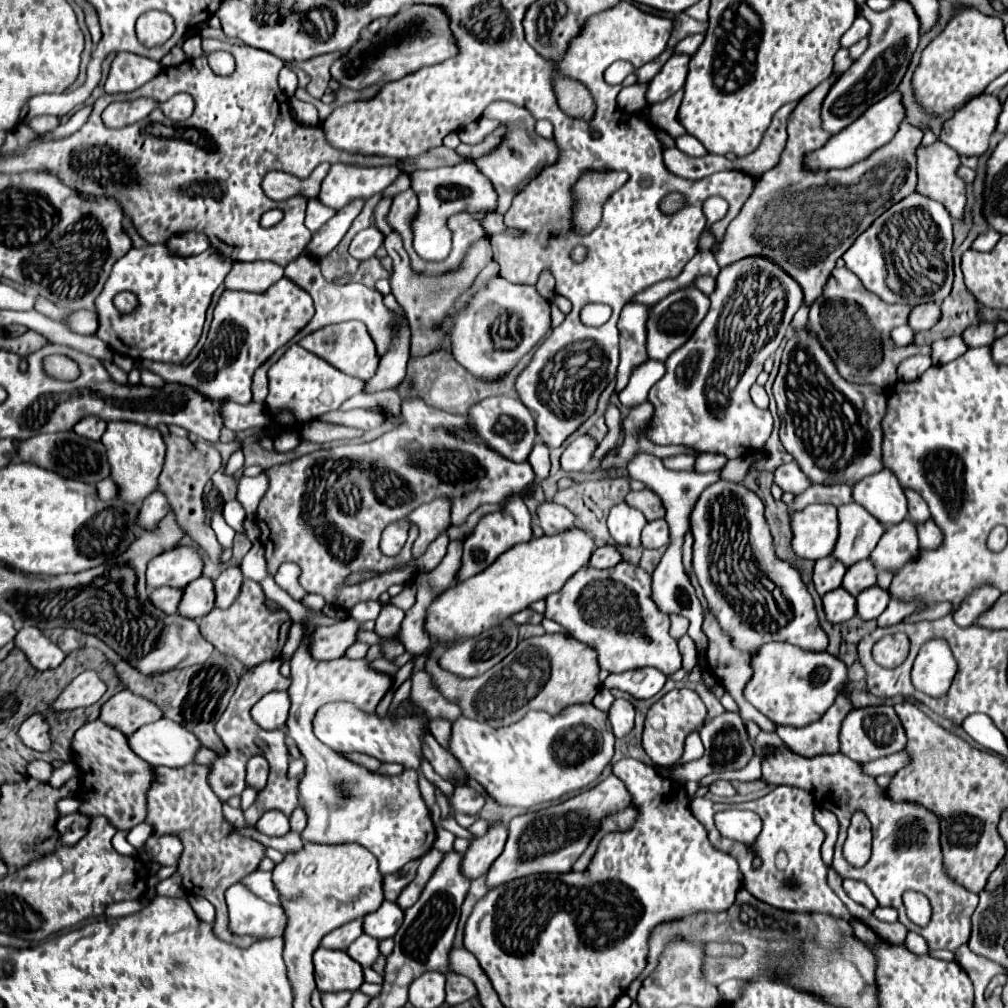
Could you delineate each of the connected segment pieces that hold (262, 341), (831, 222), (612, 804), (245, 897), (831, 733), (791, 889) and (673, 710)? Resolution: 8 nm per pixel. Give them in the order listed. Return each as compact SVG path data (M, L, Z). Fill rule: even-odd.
M281 277L263 293L249 291L223 291L211 321L211 331L203 353L191 365L169 365L155 361L135 361L137 367L149 369L163 377L167 383L189 385L203 397L233 403L251 403L251 377L255 369L273 355L275 349L283 347L299 329L303 329L313 315L311 295L289 277Z
M825 79L809 93L791 113L787 127L787 145L779 163L765 171L739 215L729 223L723 241L713 255L719 267L743 259L743 255L765 255L775 259L801 287L805 303L811 305L821 293L837 259L855 243L855 239L891 205L911 195L917 187L917 147L923 133L903 121L895 137L873 151L863 163L849 169L827 173L805 173L795 161L795 151L813 151L822 147L832 135L819 129L819 107L835 79Z
M609 775L593 789L583 791L559 805L551 805L541 811L531 811L513 817L509 823L509 837L505 843L505 851L495 859L495 863L485 875L487 889L495 889L503 883L509 883L517 877L527 877L531 873L571 871L573 863L585 851L591 835L595 833L595 823L599 823L599 819L607 815L607 811L615 811L615 807L629 807L629 803L631 797L627 795L623 783L619 783L615 775Z
M235 883L227 893L229 929L233 935L251 935L255 939L273 939L283 935L285 915L279 905L269 905L243 885Z
M839 693L831 711L825 711L819 721L809 723L807 727L777 727L777 735L799 755L835 753L839 751L839 723L847 711L851 711L851 703L845 693Z
M779 785L769 795L749 801L749 811L755 811L763 819L763 831L757 837L755 851L761 857L763 865L761 869L751 869L751 853L745 845L733 843L731 839L721 837L713 823L713 815L717 811L725 809L721 803L713 803L705 797L697 797L691 801L691 811L697 817L697 821L707 829L709 841L715 849L727 851L733 855L739 863L739 869L743 871L743 887L755 898L785 911L821 911L835 917L843 917L845 921L851 919L849 911L841 903L841 899L829 889L827 885L827 865L819 857L819 847L825 839L823 829L813 821L813 809L815 809L815 797L799 787L791 785Z
M673 689L665 693L649 711L645 717L643 727L643 749L651 757L655 765L675 765L683 757L683 745L685 737L699 729L707 717L707 709L699 695L691 689Z

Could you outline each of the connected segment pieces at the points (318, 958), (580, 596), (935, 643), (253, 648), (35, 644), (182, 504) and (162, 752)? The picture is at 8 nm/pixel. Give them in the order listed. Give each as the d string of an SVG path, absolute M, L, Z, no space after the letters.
M319 947L313 953L315 983L319 991L357 991L363 985L363 971L343 951L329 951Z
M625 561L603 571L583 567L583 571L577 571L573 579L563 585L561 591L549 595L545 601L547 601L545 617L559 623L571 637L591 643L597 649L601 669L607 669L609 673L623 673L627 669L637 667L655 667L667 677L673 675L677 669L681 669L681 655L677 649L677 641L669 635L669 617L661 613L655 601L651 599L651 575L645 573L641 567L635 567Z
M931 639L915 657L911 681L915 689L931 697L943 697L951 685L951 679L955 677L955 671L957 663L951 655L951 649L947 647L947 641Z
M245 579L239 597L227 611L213 609L199 621L201 635L223 655L231 655L237 661L245 665L245 669L251 669L267 659L275 659L288 639L288 633L293 625L293 620L288 612L281 607L279 611L269 611L263 605L263 591L259 583Z
M23 627L15 635L15 647L25 653L27 661L37 671L57 669L65 659L65 653L55 643L51 643L37 627Z
M163 435L167 453L165 453L165 465L163 471L159 475L159 491L165 493L177 525L193 539L193 543L203 549L203 553L217 565L221 565L221 553L223 547L217 543L217 537L213 533L213 529L207 525L205 519L205 511L203 511L203 489L207 485L207 481L211 479L211 475L221 467L221 455L219 451L205 441L189 441L185 437L177 437L177 435Z
M165 717L137 729L127 737L127 743L131 751L145 763L175 769L191 763L195 751L199 749L199 741L195 739L195 735L189 735L187 729Z

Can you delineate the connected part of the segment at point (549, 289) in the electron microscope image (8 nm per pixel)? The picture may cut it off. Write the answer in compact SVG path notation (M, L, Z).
M544 270L536 283L537 290L547 300L551 300L554 295L555 279L548 270Z

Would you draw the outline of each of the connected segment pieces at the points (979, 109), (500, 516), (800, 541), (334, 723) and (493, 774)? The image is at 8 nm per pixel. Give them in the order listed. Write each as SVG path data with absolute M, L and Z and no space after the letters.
M983 93L955 111L955 117L943 123L941 141L953 147L959 155L979 157L989 147L989 137L997 125L997 115L997 95Z
M513 495L507 499L503 511L497 513L487 513L479 519L477 527L473 533L463 541L463 559L461 559L461 569L459 569L459 581L467 579L469 575L475 575L489 567L501 553L511 549L517 543L527 543L527 539L533 537L531 531L531 513L527 511L523 499L519 495Z
M809 505L791 513L791 547L797 557L823 559L833 551L837 531L837 509L833 505Z
M328 703L316 713L313 731L321 743L329 745L335 751L343 751L343 753L359 751L373 755L383 763L401 763L405 769L419 769L419 759L421 759L419 735L421 729L427 727L427 723L429 721L421 709L419 715L407 717L403 705L399 707L397 721L391 721L389 715L379 719L377 713L367 715L365 711L359 711L351 703Z
M593 703L567 705L557 715L549 715L545 711L529 711L521 721L499 729L493 729L467 717L459 717L457 721L453 721L451 731L451 753L461 765L465 765L465 773L475 779L499 805L525 809L531 805L555 801L561 795L591 785L611 761L613 743L615 737L611 731L609 713L597 709Z

